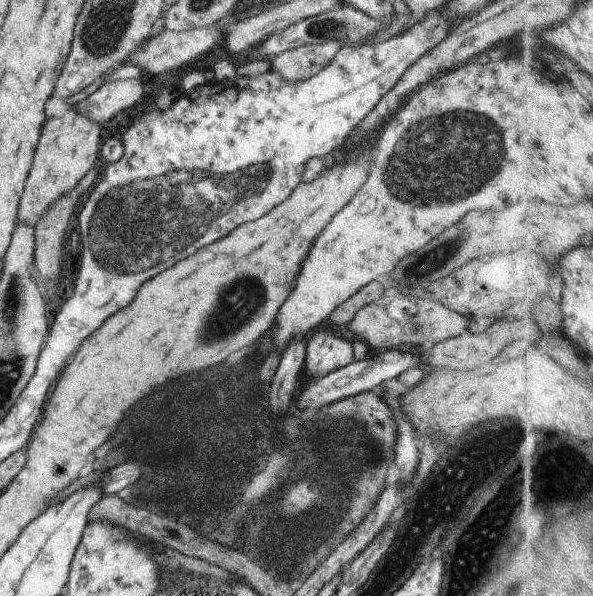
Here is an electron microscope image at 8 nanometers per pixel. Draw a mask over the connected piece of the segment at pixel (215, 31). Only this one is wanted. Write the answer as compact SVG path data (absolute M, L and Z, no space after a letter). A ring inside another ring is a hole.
M217 26L202 27L179 33L163 31L161 34L148 37L146 41L138 45L137 49L134 49L123 62L120 62L119 67L127 64L136 64L148 76L164 74L164 72L168 72L171 75L173 71L175 72L176 69L182 68L187 62L194 62L198 57L201 57L214 44L220 44L224 33L225 30L223 31Z

